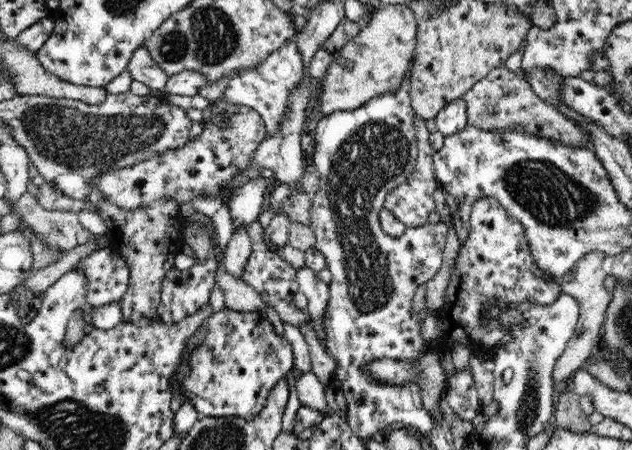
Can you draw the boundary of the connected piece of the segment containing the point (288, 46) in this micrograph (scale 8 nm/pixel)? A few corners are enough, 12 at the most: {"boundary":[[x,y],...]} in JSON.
{"boundary":[[296,36],[261,66],[231,79],[223,99],[247,105],[282,130],[307,80]]}

